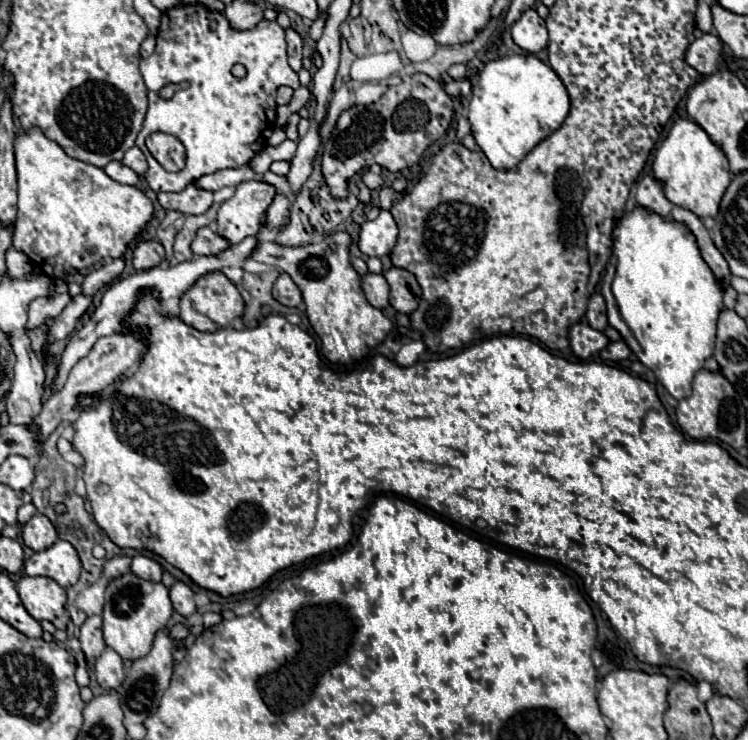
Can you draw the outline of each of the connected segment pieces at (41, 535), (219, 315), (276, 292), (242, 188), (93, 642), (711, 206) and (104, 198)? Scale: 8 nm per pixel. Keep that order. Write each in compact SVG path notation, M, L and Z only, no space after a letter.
M35 514L27 524L23 524L21 534L25 546L31 548L33 552L41 552L57 542L57 530L43 514Z
M211 272L209 276L201 276L201 280L197 280L197 284L193 284L193 288L189 288L189 292L181 296L179 318L187 326L197 328L201 332L215 332L215 330L225 328L233 318L243 316L243 308L245 308L245 302L239 290L235 288L235 284L225 274Z
M281 272L281 276L277 278L277 282L273 286L273 298L279 304L291 306L291 308L299 308L303 304L303 298L301 298L301 292L299 292L297 284L285 272Z
M261 180L241 182L217 212L217 234L231 244L253 236L253 232L259 232L269 200L273 200L273 188L269 184L261 184Z
M93 614L83 622L79 640L81 640L81 648L83 648L87 658L97 658L105 650L105 640L103 640L103 630L101 630L101 616Z
M679 118L677 122L673 122L667 138L655 152L653 176L661 176L661 180L665 180L665 196L669 196L673 204L689 208L699 218L717 216L721 196L731 182L725 152L697 122L689 118Z
M39 128L23 132L15 140L15 160L19 178L19 202L13 248L27 254L29 260L37 262L49 278L63 280L79 270L91 268L95 262L111 256L121 258L127 246L145 230L153 220L153 202L135 186L121 184L109 178L101 168L75 160L63 152L63 148L49 140Z

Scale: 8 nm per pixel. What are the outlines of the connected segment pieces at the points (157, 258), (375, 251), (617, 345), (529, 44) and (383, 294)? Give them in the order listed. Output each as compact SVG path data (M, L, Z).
M157 240L151 242L141 242L137 244L137 248L133 250L133 266L137 270L149 270L161 264L161 260L165 258L163 246Z
M381 210L375 220L365 220L359 228L357 246L365 256L387 256L397 242L397 224L389 210Z
M619 340L619 342L611 342L605 350L601 350L601 358L611 362L625 360L629 354L631 354L631 348L629 348L623 340Z
M533 8L521 14L521 18L511 26L511 34L515 44L531 54L537 54L539 50L543 50L549 40L545 20Z
M365 274L361 276L361 290L371 306L385 308L389 306L389 284L381 274Z

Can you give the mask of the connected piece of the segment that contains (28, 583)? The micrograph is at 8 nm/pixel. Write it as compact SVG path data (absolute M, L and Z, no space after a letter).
M23 576L17 584L19 598L25 610L35 620L49 620L59 624L65 618L65 590L51 578L45 576Z

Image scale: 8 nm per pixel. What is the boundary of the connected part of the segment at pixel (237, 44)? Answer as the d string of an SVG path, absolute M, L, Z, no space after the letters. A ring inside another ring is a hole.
M197 4L163 12L155 52L143 58L139 66L147 86L149 108L137 136L137 146L149 162L145 180L153 192L179 192L205 174L249 164L253 156L265 148L275 130L277 88L299 88L299 78L287 64L285 30L277 22L261 20L253 32L233 32L223 14ZM211 20L217 22L215 30L209 30ZM237 62L247 68L247 78L243 80L229 74ZM179 82L189 82L189 88L177 90L169 100L159 96L163 86ZM153 132L173 134L185 144L187 166L181 172L163 170L147 152L145 138Z

